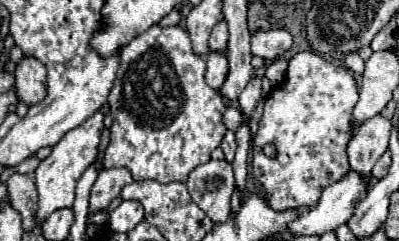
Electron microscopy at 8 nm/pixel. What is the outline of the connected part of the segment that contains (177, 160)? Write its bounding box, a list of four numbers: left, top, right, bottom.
[97,25,227,183]

